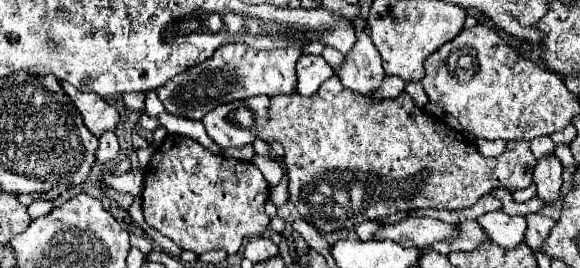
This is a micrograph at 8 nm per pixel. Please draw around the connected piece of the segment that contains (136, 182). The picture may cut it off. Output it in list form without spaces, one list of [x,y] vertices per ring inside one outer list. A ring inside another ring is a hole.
[[[127,170],[125,174],[111,174],[108,171],[102,173],[104,182],[113,186],[119,192],[127,192],[131,196],[141,196],[143,192],[143,172],[141,170]]]

